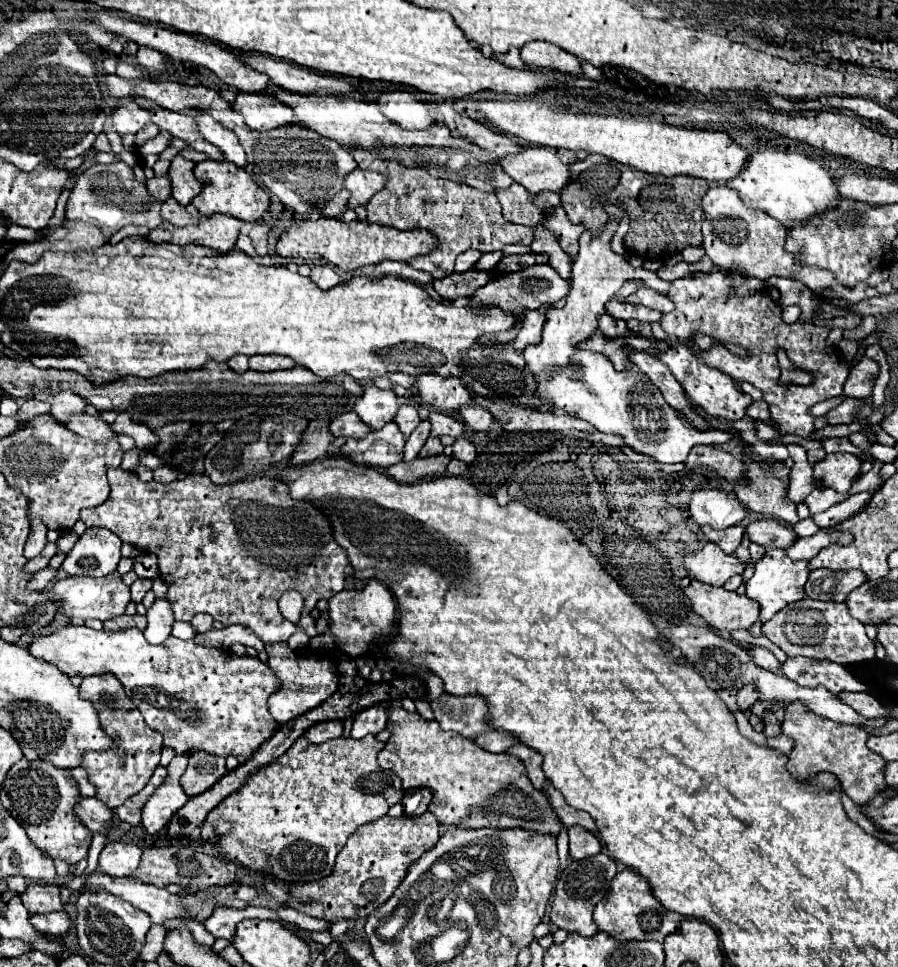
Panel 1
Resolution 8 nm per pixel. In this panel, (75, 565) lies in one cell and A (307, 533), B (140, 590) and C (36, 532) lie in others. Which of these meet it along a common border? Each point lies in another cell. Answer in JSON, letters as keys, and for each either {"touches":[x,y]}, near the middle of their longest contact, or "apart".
{"A":{"touches":[109,530]},"B":"apart","C":"apart"}

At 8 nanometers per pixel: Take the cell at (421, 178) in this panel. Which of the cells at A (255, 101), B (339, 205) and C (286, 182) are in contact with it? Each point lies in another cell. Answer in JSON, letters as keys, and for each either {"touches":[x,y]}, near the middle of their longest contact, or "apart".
{"A":"apart","B":"apart","C":{"touches":[355,160]}}

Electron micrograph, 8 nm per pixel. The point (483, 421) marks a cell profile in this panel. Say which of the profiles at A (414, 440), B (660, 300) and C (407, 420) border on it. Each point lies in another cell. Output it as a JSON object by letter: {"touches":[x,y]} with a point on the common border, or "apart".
{"A":"apart","B":"apart","C":"apart"}

